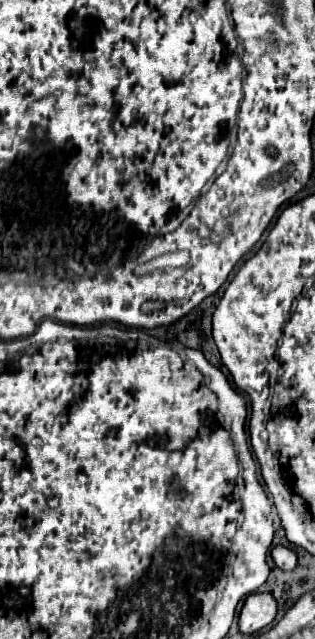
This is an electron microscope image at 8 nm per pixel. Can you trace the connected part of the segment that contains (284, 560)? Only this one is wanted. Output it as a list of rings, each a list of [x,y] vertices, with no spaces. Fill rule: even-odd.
[[[276,546],[276,548],[272,548],[272,558],[274,558],[274,564],[280,568],[280,570],[284,570],[284,572],[290,572],[290,570],[294,570],[296,568],[296,554],[290,550],[290,548],[286,548],[286,546]]]

